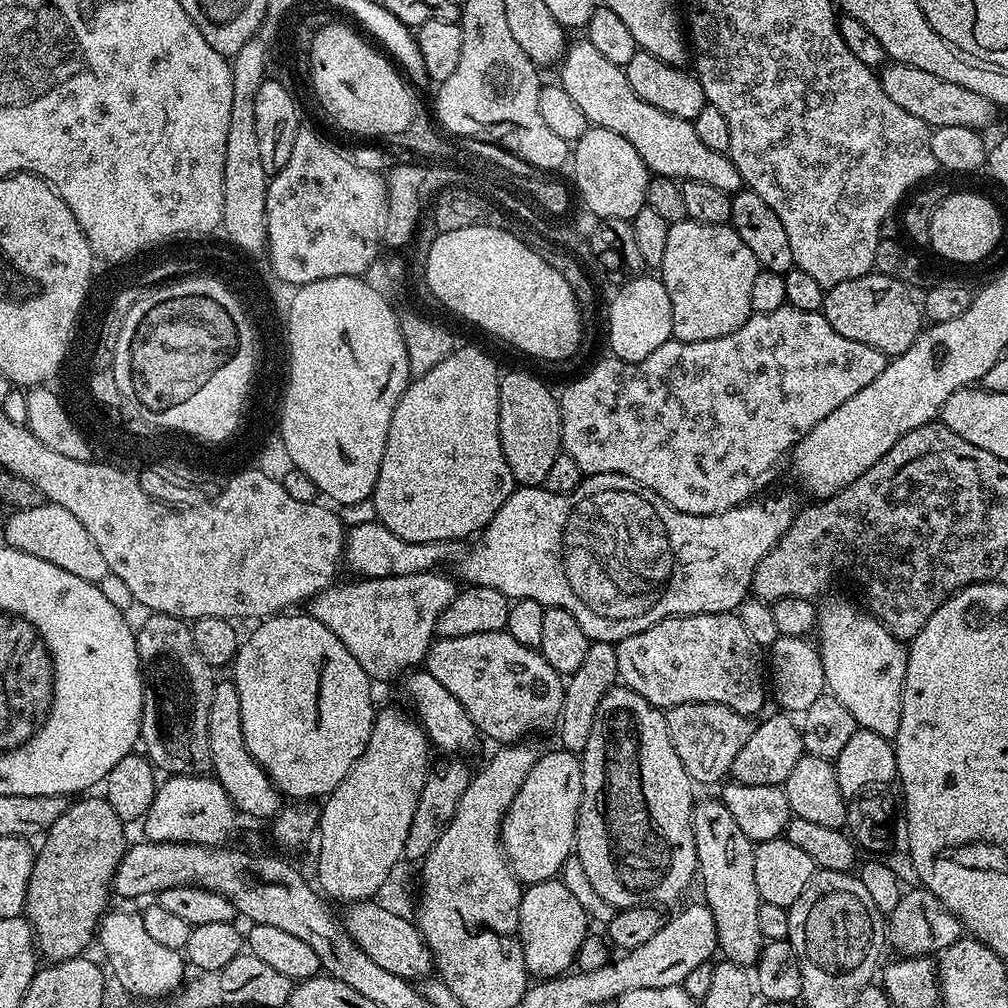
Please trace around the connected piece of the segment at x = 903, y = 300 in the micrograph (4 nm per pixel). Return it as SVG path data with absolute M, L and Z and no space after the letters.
M875 270L865 276L838 282L838 286L827 289L824 294L823 313L826 322L854 342L874 346L874 350L884 353L885 357L900 356L918 338L922 331L922 308L911 296L909 285L892 276L884 276Z

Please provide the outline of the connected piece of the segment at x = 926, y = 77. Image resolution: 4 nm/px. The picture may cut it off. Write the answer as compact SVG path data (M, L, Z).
M895 62L883 65L879 73L882 90L886 90L886 98L890 98L897 106L902 106L906 114L914 114L914 118L922 118L929 128L942 126L966 126L977 130L985 130L996 120L998 109L990 98L978 94L974 90L966 90L954 82L945 82L934 74L926 74L926 70L918 70L918 66L906 66Z

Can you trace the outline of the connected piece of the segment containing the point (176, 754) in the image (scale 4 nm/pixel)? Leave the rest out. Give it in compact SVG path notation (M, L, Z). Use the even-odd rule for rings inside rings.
M165 612L145 615L140 628L135 629L136 649L140 659L140 675L144 677L144 713L140 719L140 740L143 751L152 762L153 768L173 776L203 776L212 772L212 755L208 737L208 715L210 698L217 681L212 680L213 668L198 654L194 646L194 634L189 621L179 620Z

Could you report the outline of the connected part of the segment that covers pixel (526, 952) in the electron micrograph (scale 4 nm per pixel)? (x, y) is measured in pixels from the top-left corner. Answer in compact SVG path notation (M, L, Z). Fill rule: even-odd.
M558 878L529 884L520 893L520 945L532 978L563 976L575 965L578 948L590 934L588 916Z

